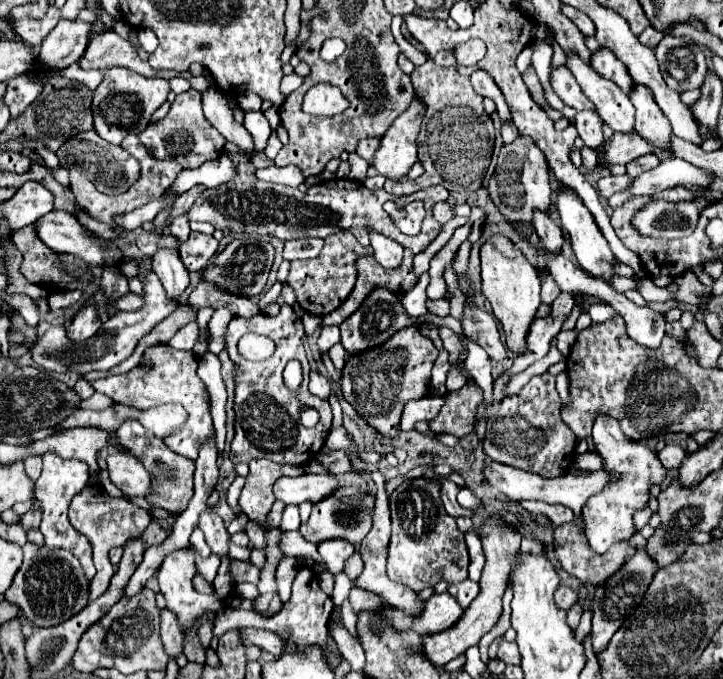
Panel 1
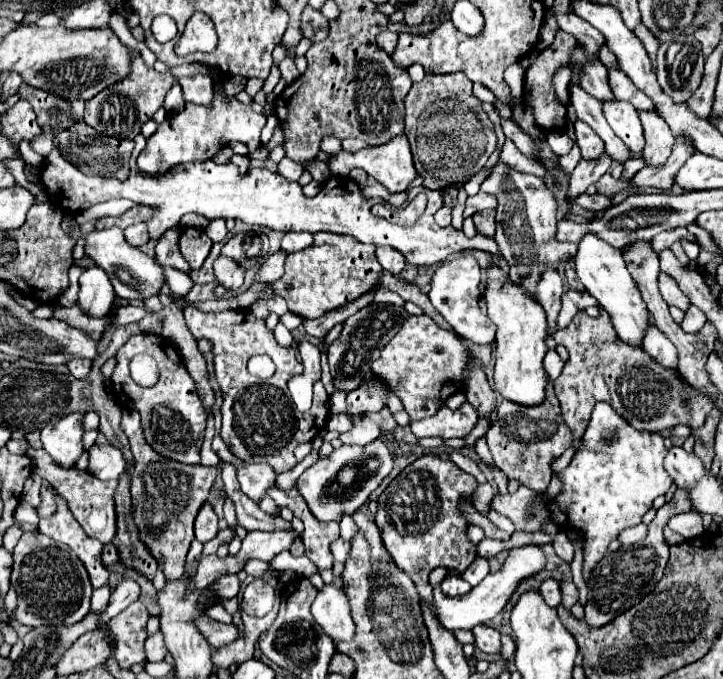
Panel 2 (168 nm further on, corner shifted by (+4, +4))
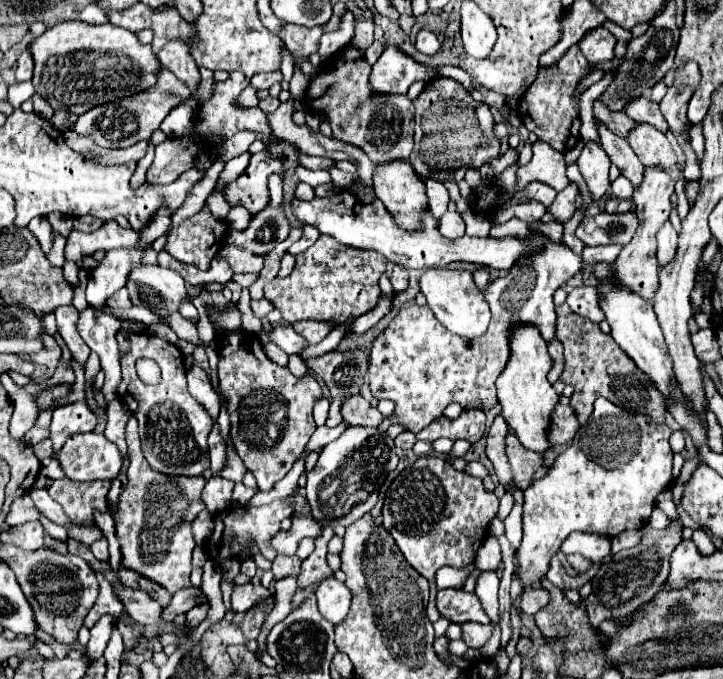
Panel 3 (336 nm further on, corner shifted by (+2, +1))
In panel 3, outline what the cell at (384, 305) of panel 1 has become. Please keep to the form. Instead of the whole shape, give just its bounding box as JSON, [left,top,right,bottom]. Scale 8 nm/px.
[307,347,369,427]

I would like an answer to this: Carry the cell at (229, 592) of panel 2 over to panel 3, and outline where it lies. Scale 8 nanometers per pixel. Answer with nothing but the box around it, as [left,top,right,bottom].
[231,583,269,613]

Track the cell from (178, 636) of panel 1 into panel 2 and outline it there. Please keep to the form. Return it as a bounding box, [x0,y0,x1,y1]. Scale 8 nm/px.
[145,632,167,662]

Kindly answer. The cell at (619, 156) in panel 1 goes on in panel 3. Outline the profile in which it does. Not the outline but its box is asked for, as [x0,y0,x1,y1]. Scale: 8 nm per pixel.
[547,183,579,223]

